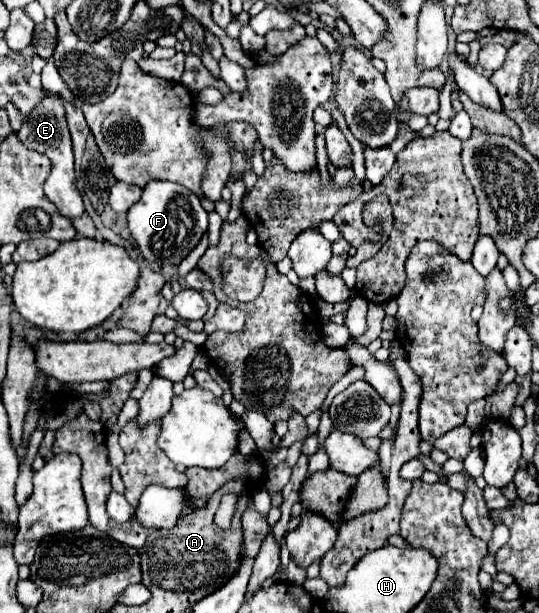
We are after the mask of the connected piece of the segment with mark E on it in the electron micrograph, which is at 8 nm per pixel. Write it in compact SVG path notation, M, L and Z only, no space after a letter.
M46 91L40 105L36 105L36 109L32 109L32 113L24 115L22 119L22 127L16 133L20 137L20 141L32 149L38 151L42 155L46 155L52 163L50 175L44 183L44 193L46 197L50 197L50 201L58 207L58 211L68 217L80 217L84 213L84 205L82 205L82 197L76 189L76 179L74 179L74 155L72 155L72 139L70 139L70 131L68 131L68 123L66 123L66 113L64 113L64 103L62 97L54 91Z

